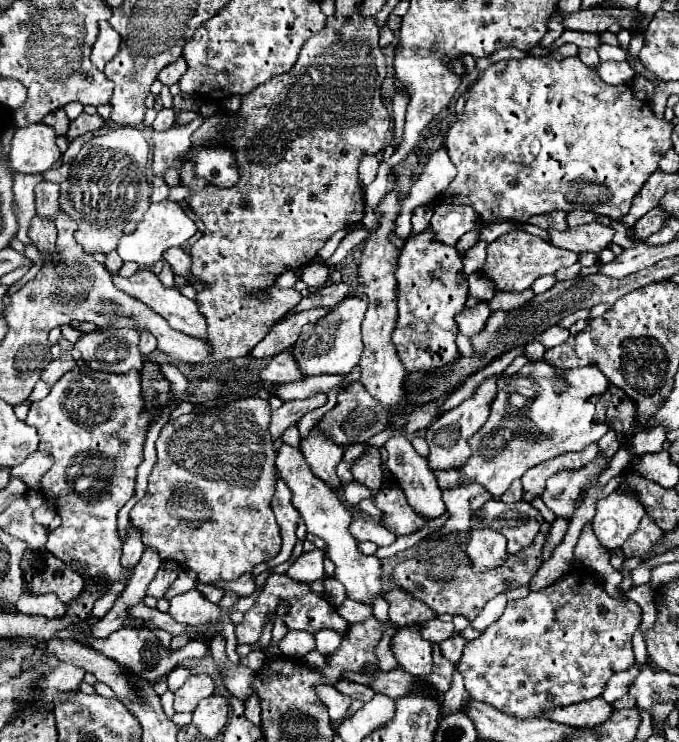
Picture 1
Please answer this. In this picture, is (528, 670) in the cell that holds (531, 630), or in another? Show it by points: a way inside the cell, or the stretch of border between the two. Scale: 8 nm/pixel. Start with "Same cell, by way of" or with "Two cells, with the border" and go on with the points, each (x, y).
Same cell, by way of (533, 650)

